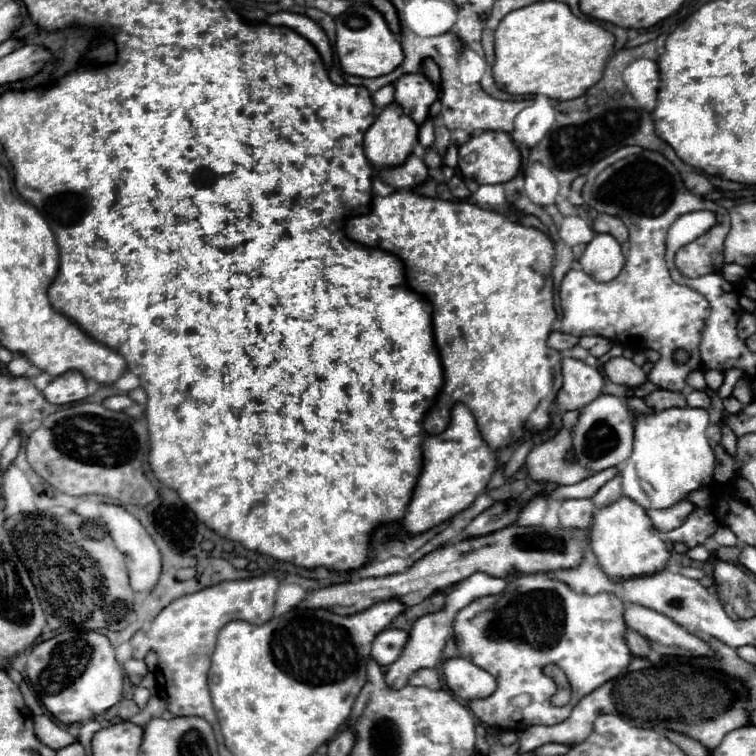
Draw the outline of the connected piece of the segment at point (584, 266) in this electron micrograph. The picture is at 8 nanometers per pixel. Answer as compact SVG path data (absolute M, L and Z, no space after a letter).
M595 234L579 258L579 264L581 270L597 282L609 282L621 272L625 258L619 242L611 234Z

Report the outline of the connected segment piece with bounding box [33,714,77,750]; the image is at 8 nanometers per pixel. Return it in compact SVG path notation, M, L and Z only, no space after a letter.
M48 714L33 717L34 732L45 746L58 750L77 742L77 738L71 732L61 728L60 723L50 717Z

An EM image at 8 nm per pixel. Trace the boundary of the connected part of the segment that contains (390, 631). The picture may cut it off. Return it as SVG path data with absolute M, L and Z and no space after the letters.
M387 628L379 632L373 640L371 658L379 666L385 666L385 662L397 660L397 656L401 654L401 648L405 646L405 640L407 640L407 632L401 632L397 628Z

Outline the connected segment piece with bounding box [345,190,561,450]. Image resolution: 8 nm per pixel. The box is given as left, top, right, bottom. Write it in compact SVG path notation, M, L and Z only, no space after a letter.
M395 190L389 196L377 196L373 194L371 198L371 206L367 214L353 214L347 218L345 224L345 234L359 244L365 246L373 246L373 248L381 248L387 250L395 256L399 256L405 264L405 272L407 272L407 280L409 286L423 294L431 306L433 306L433 336L435 336L435 348L439 352L441 358L441 366L443 366L443 388L439 392L439 396L435 398L435 402L431 404L431 408L425 414L425 432L427 434L439 434L447 428L449 424L449 410L453 408L453 404L463 402L475 416L479 430L485 438L485 442L493 448L499 450L503 446L509 446L525 436L531 434L531 430L541 430L549 424L549 408L555 402L557 392L561 390L561 354L553 348L547 346L547 336L551 334L551 324L557 318L555 308L553 308L553 278L551 278L551 268L553 268L553 258L555 258L555 248L553 248L553 240L533 228L533 226L525 226L521 222L511 222L507 216L493 212L493 210L483 210L477 204L471 202L449 202L449 200L439 200L439 198L427 198L421 194L415 194L411 190Z

